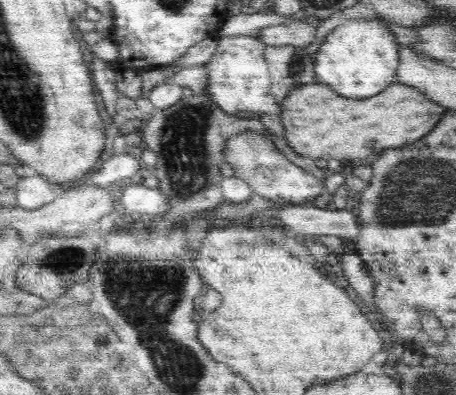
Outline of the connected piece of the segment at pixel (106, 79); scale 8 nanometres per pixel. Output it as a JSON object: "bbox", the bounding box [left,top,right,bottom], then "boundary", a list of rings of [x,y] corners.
{"bbox":[90,56,119,115],"boundary":[[[93,56],[92,60],[90,70],[92,71],[95,91],[102,96],[107,112],[113,115],[116,112],[115,105],[119,94],[115,84],[116,68],[111,61],[96,58],[96,56]]]}

